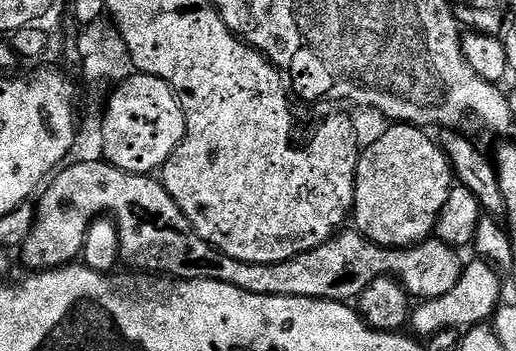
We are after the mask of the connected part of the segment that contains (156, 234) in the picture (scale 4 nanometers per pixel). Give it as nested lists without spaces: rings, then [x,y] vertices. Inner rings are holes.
[[[98,160],[79,161],[76,165],[68,164],[66,167],[60,168],[50,178],[46,188],[42,190],[43,198],[41,198],[41,193],[38,198],[39,203],[37,201],[37,220],[29,237],[21,246],[23,261],[28,265],[28,270],[62,269],[63,266],[72,264],[78,258],[75,256],[78,253],[80,256],[84,252],[89,227],[95,220],[104,215],[110,215],[119,229],[117,253],[121,261],[121,256],[123,256],[123,261],[127,264],[124,266],[135,271],[146,271],[151,275],[166,275],[168,278],[181,281],[220,281],[226,285],[237,287],[241,291],[249,291],[253,295],[325,298],[329,301],[347,303],[358,298],[359,293],[365,291],[365,287],[372,282],[373,278],[397,275],[398,280],[412,298],[424,301],[440,298],[441,295],[449,295],[449,291],[453,291],[453,287],[457,287],[457,280],[460,279],[462,273],[463,261],[459,259],[460,254],[441,240],[428,239],[419,242],[416,246],[393,249],[375,245],[363,234],[353,229],[341,231],[321,247],[297,255],[288,261],[282,261],[280,265],[250,265],[244,261],[227,257],[217,249],[212,249],[208,241],[197,236],[189,219],[185,219],[185,215],[177,207],[177,203],[168,195],[162,180],[141,173],[126,173],[115,165],[108,165],[106,160]]]

